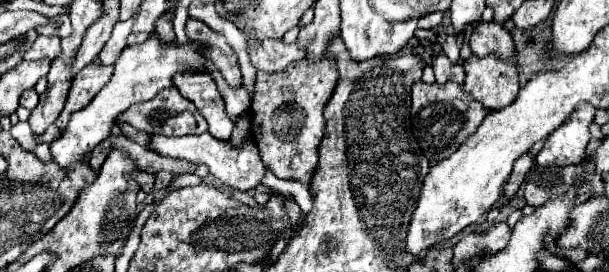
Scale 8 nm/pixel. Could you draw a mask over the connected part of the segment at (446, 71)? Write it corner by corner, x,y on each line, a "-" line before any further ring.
444,52
440,54
432,54
432,68
436,72
436,82
438,84
444,84
444,82
458,82
462,84
464,82
464,68
460,64
452,64
448,60
448,56

